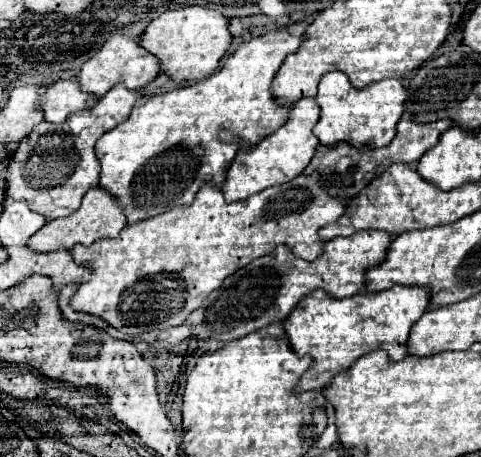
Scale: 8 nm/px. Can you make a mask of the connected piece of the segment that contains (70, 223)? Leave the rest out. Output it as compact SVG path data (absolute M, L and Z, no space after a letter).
M97 186L97 188L91 188L83 196L79 210L75 210L69 216L49 220L39 232L35 232L29 238L27 246L35 252L51 252L51 250L61 250L61 248L71 248L77 242L89 246L99 238L117 238L123 226L127 226L127 216L123 212L123 206L119 206L119 200L113 194L109 194L105 188Z

